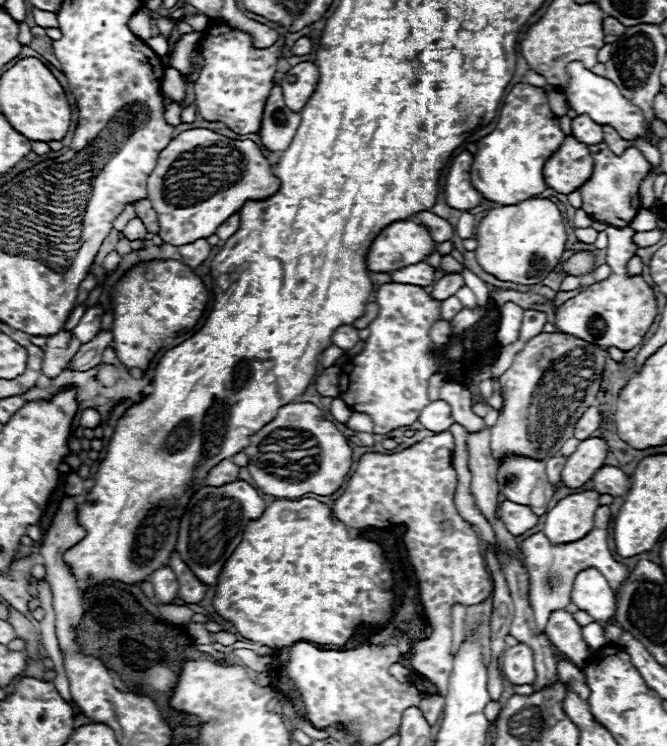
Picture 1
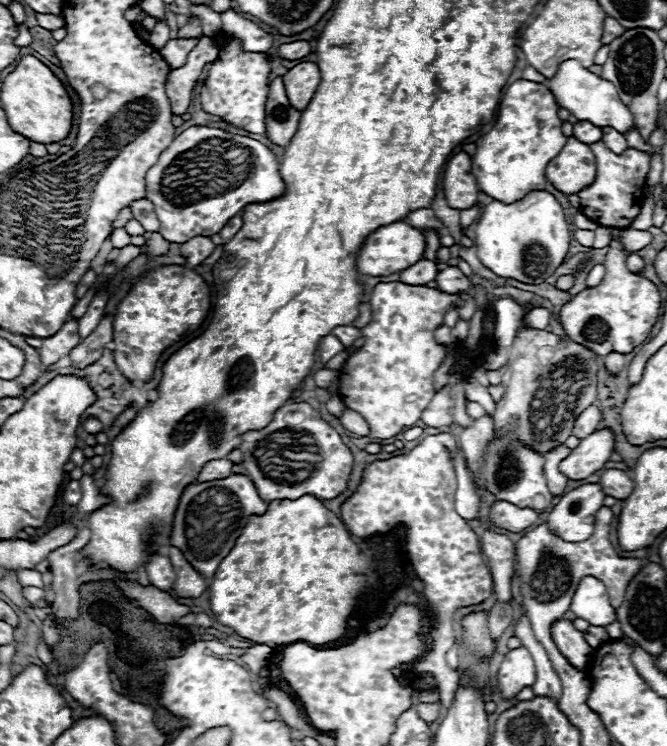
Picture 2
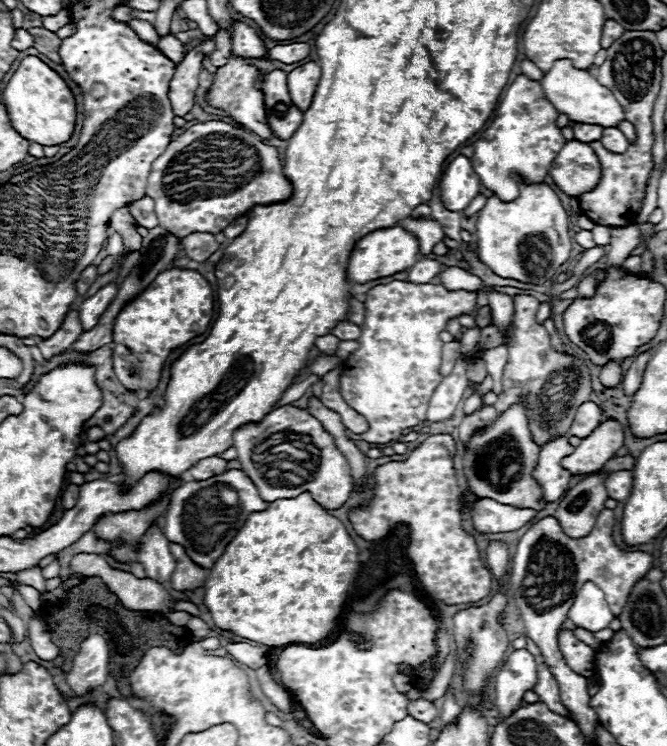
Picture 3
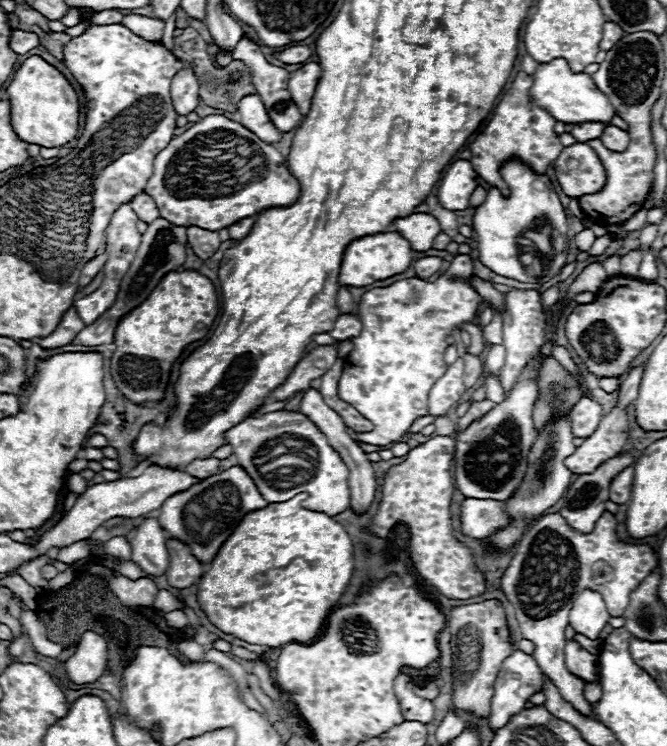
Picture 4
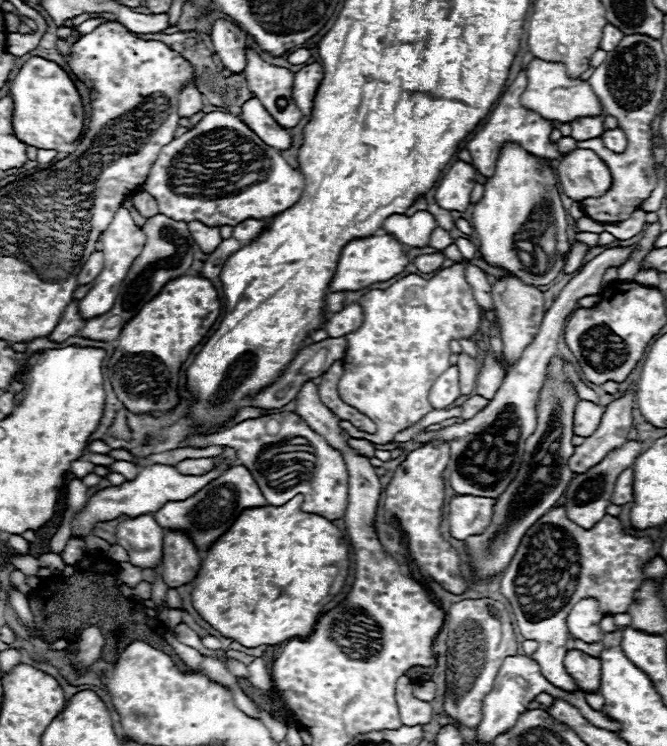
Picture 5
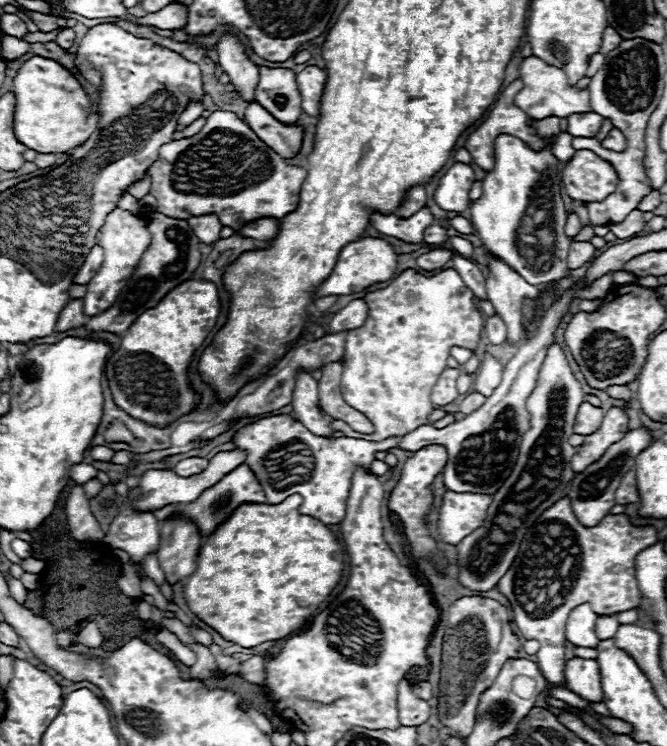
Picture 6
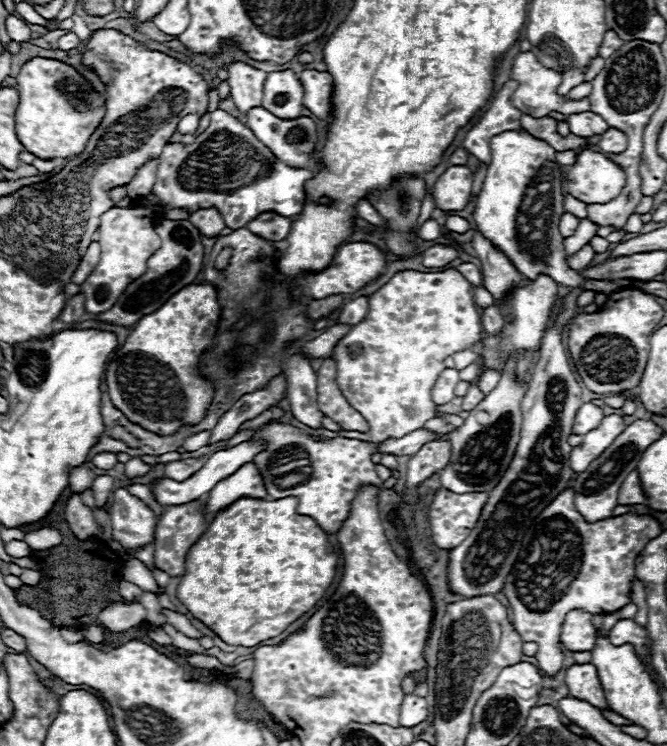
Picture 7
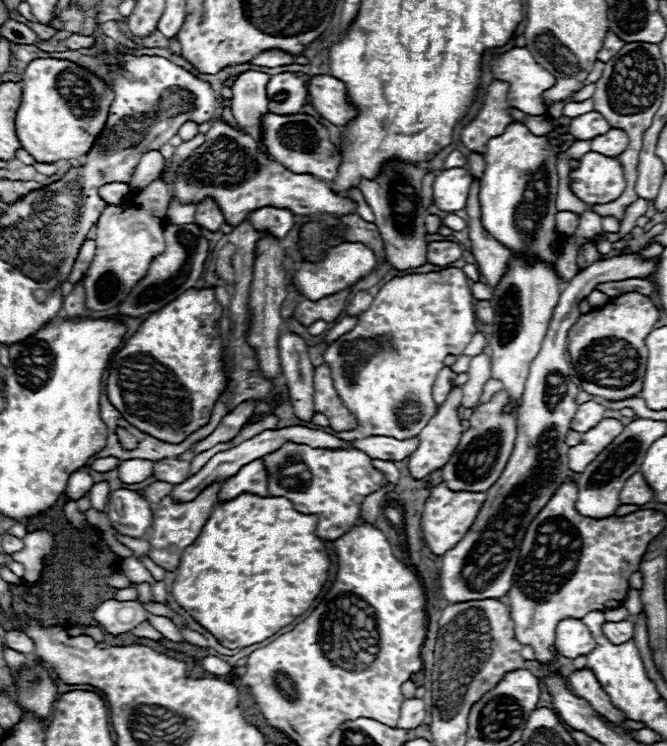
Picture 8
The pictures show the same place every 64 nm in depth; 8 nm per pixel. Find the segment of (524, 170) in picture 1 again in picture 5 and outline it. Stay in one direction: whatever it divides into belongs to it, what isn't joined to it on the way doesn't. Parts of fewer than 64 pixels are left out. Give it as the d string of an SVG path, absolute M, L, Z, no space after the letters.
M520 72L516 76L516 80L508 86L508 90L498 98L494 110L490 112L486 124L472 136L472 140L468 140L466 150L472 154L472 166L484 174L486 178L494 176L494 168L496 168L496 160L500 154L500 148L504 142L516 142L520 144L526 152L538 156L538 158L548 158L548 160L556 160L560 158L558 148L554 142L550 142L550 132L552 132L552 122L544 120L542 116L538 116L536 112L530 112L526 108L520 106L520 94L526 88L526 76L524 72Z

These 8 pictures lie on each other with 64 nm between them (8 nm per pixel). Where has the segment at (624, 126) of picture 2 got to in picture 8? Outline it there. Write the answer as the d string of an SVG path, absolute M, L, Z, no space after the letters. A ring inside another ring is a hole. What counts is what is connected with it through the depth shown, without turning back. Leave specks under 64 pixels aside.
M512 48L504 54L492 54L488 60L488 68L494 74L494 78L510 84L510 88L508 88L510 106L514 106L526 114L532 114L532 116L542 116L546 112L540 102L540 94L546 92L548 88L552 88L556 78L548 70L544 70L540 64L536 64L536 60L532 58L532 54L526 48ZM588 98L588 100L584 100L584 102L570 102L570 104L564 106L562 112L564 112L564 116L574 118L574 116L586 114L586 112L590 112L590 110L594 110L594 102L592 102L592 98Z

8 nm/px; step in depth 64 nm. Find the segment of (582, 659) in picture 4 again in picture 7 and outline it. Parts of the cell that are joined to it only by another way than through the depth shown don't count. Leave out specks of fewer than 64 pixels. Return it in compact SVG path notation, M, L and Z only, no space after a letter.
M592 664L570 666L566 670L566 684L570 688L570 696L586 700L598 710L610 710L610 706L606 704L606 694L598 680L598 672Z

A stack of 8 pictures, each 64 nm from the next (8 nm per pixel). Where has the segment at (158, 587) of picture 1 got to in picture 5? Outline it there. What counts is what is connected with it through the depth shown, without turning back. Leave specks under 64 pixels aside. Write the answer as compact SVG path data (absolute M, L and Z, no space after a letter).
M152 514L124 518L116 526L112 544L120 544L130 554L130 564L138 568L152 568L162 558L164 530Z

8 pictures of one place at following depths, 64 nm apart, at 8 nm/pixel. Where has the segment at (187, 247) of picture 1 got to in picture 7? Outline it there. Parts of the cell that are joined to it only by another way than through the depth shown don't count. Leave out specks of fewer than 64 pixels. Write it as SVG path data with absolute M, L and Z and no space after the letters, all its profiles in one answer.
M202 208L190 216L190 222L206 236L218 236L224 228L224 220L216 208Z

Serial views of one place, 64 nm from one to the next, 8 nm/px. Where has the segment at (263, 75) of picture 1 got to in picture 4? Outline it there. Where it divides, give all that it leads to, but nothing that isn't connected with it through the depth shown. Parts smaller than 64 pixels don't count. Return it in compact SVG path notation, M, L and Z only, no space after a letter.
M250 94L238 102L238 112L242 116L242 124L250 128L260 140L266 140L266 144L274 144L282 140L282 132L272 124L262 100L258 94Z

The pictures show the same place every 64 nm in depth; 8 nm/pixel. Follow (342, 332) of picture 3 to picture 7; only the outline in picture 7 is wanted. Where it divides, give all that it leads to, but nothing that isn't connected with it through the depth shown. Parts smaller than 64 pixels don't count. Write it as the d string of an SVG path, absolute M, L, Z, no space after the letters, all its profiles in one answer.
M358 296L358 298L354 298L352 302L348 302L342 308L342 312L338 316L338 322L354 326L354 324L358 324L366 316L366 312L368 312L368 298L366 296Z

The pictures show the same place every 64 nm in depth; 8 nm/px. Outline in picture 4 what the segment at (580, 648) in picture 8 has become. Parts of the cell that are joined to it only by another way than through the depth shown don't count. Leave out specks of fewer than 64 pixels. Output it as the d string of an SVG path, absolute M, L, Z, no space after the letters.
M584 590L576 600L574 600L574 608L570 610L570 626L574 628L574 632L584 634L590 640L600 638L602 628L608 624L610 614L604 606L604 600L598 592L592 590Z

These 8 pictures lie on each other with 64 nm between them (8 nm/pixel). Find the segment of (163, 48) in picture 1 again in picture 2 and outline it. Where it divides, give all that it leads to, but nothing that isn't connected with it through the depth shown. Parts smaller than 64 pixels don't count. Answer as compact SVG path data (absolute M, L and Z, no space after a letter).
M158 20L158 22L156 22L156 26L154 26L154 30L152 30L150 44L152 44L154 48L158 48L158 50L160 50L160 48L168 42L168 38L170 38L168 22L166 22L166 20Z

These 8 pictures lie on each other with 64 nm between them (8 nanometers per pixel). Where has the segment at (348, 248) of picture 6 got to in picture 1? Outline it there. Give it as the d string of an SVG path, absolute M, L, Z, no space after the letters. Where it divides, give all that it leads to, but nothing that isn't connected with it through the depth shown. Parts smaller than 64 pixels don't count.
M400 220L386 226L372 240L366 254L366 268L370 272L388 274L424 262L432 248L434 240L424 226L412 220Z

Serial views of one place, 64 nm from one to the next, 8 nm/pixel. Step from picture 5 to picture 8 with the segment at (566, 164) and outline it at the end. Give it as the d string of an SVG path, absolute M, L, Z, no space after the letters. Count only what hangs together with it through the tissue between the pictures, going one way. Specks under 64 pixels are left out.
M588 152L580 158L580 166L570 172L570 182L574 194L588 204L612 202L626 186L622 164L598 152Z

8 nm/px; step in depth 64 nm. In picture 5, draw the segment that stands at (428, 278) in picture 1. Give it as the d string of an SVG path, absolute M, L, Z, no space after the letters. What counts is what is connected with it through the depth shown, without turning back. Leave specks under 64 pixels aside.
M436 252L436 254L424 254L424 256L414 258L414 264L416 264L416 268L418 268L420 272L428 274L428 272L438 270L438 268L444 264L444 260L446 260L444 252Z

